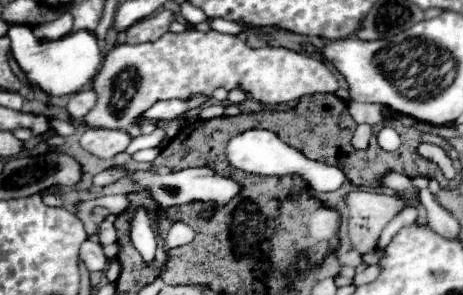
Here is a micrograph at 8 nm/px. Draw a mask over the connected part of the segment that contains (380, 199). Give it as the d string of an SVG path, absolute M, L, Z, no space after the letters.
M352 189L346 195L350 211L348 235L358 253L368 253L378 247L378 239L386 223L404 207L404 201L378 191Z

